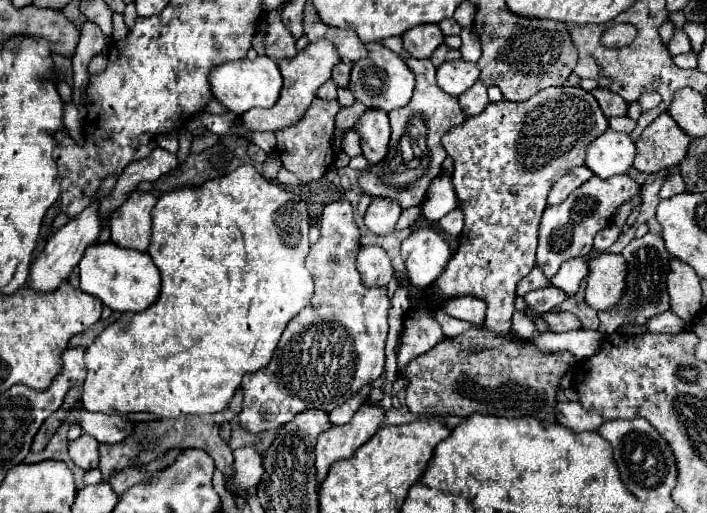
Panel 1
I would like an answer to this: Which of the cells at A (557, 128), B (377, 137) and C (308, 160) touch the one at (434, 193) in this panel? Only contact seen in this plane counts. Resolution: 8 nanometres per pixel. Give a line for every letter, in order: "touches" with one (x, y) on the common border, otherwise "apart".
A: touches (454, 190)
B: apart
C: apart

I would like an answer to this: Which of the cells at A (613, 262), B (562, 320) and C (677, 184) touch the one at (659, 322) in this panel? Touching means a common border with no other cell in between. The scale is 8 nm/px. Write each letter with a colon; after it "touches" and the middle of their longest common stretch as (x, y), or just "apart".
A: apart
B: apart
C: apart

